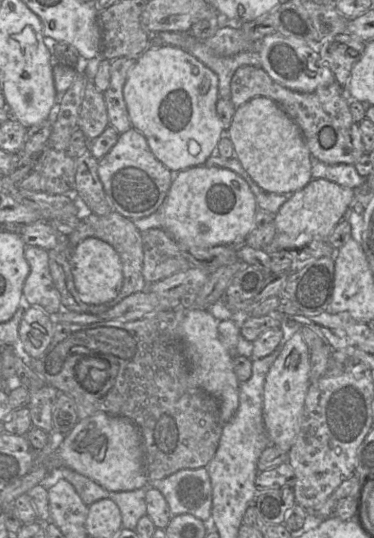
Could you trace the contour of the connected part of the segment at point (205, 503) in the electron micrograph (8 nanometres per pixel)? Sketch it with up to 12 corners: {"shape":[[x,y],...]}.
{"shape":[[206,468],[182,469],[150,486],[172,516],[211,516]]}

